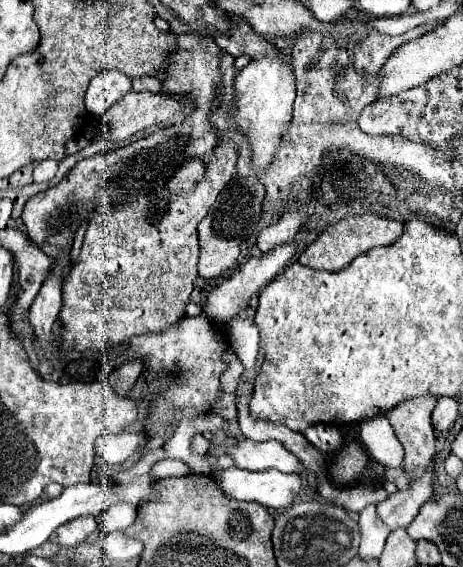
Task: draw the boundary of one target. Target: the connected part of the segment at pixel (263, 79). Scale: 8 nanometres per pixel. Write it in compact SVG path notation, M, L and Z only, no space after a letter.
M284 45L278 57L252 59L234 79L236 87L236 109L232 111L232 125L240 127L252 143L252 161L258 169L264 169L274 151L280 145L280 139L292 119L292 107L296 97L296 75L290 55L290 45Z

